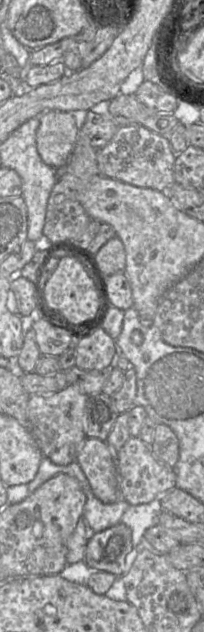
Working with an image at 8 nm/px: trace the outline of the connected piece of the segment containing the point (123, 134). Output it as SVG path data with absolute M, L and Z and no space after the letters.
M139 124L119 126L117 132L110 142L98 150L97 163L100 174L122 181L124 183L144 188L152 188L158 191L167 191L174 180L174 164L177 154L174 153L170 145L168 136L159 135Z

